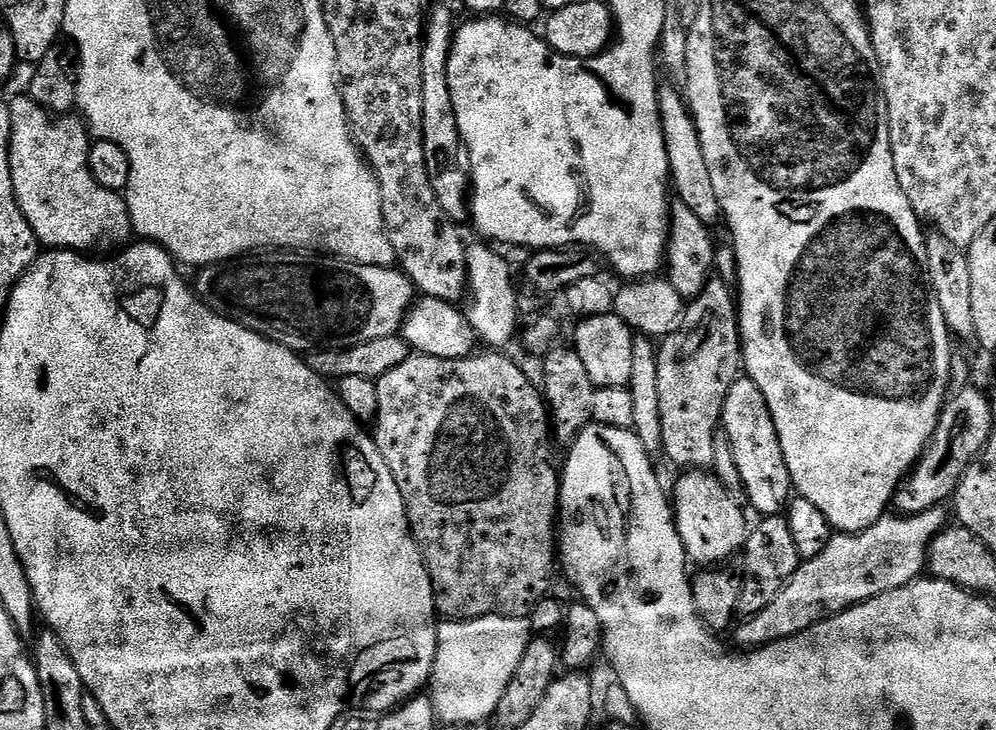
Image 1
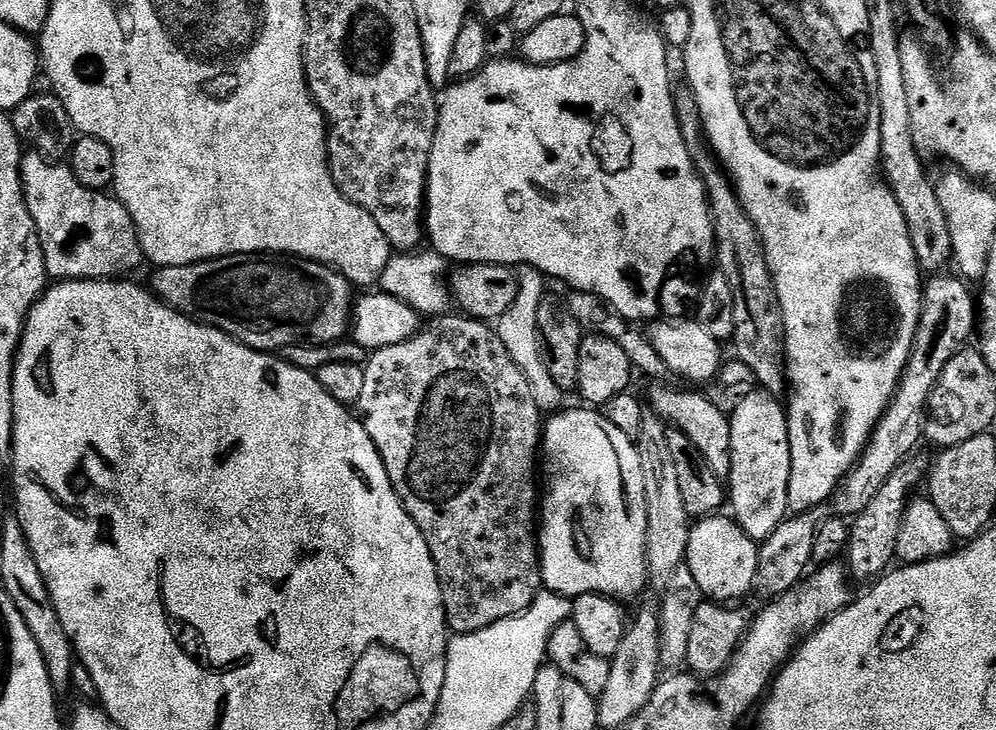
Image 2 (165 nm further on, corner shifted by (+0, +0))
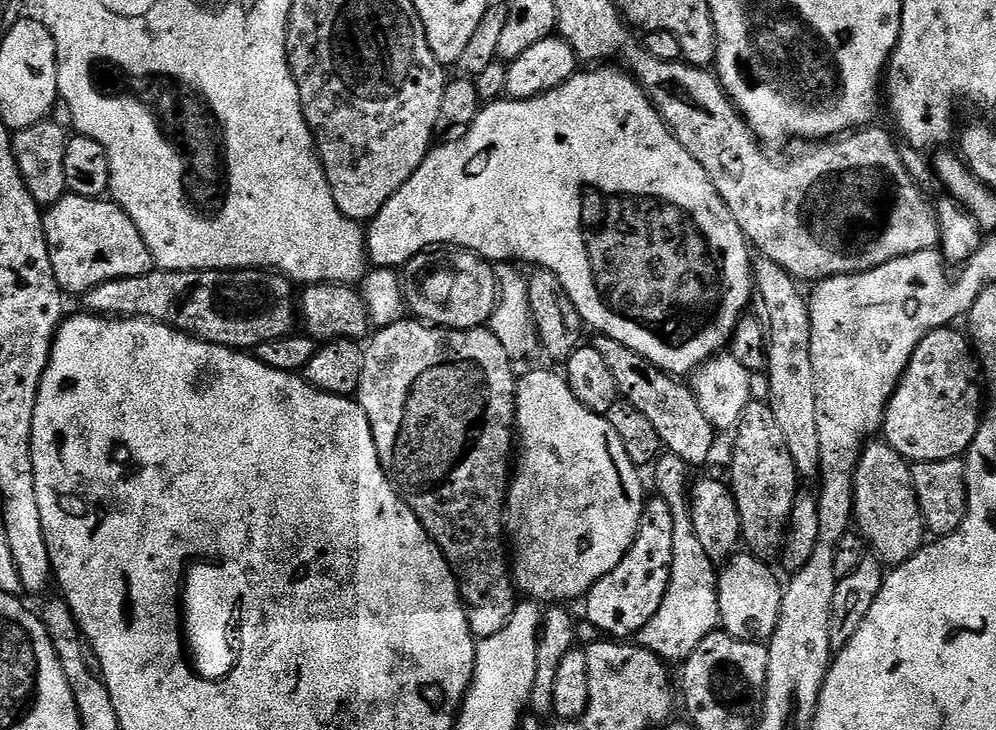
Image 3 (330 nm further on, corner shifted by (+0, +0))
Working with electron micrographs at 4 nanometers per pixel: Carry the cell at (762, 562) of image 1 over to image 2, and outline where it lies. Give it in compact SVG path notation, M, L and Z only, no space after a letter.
M933 275L929 279L932 281L929 284L927 281L923 285L924 309L920 311L920 329L912 347L912 357L908 360L904 377L900 379L900 385L896 387L896 392L892 395L891 402L888 403L888 409L885 410L884 417L876 424L876 429L872 432L872 437L868 440L868 444L860 456L860 461L844 477L844 481L837 488L836 495L832 497L830 503L821 504L819 508L814 508L810 512L797 512L789 515L780 523L778 530L774 530L774 534L770 534L770 538L766 538L759 545L760 553L758 554L755 591L768 596L764 598L775 598L786 594L791 588L795 588L801 580L805 579L806 573L812 564L814 534L818 534L822 521L827 520L831 515L841 518L854 518L858 514L862 514L862 510L866 510L866 506L870 506L870 501L876 497L878 490L882 490L884 483L890 479L890 474L894 474L894 470L898 470L898 466L902 466L905 460L915 453L912 451L919 446L920 440L922 444L925 439L924 422L928 418L928 395L936 388L938 378L942 378L942 370L946 370L950 358L954 358L954 354L958 354L966 347L971 341L968 339L971 336L973 339L978 328L978 304L974 299L974 292L968 289L971 287L959 275L948 275Z

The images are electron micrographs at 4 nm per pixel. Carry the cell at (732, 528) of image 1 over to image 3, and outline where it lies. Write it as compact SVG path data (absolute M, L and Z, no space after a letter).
M751 554L733 555L719 569L716 581L719 627L739 640L767 641L778 626L778 614L782 606L784 589L782 580L771 572L769 565Z

